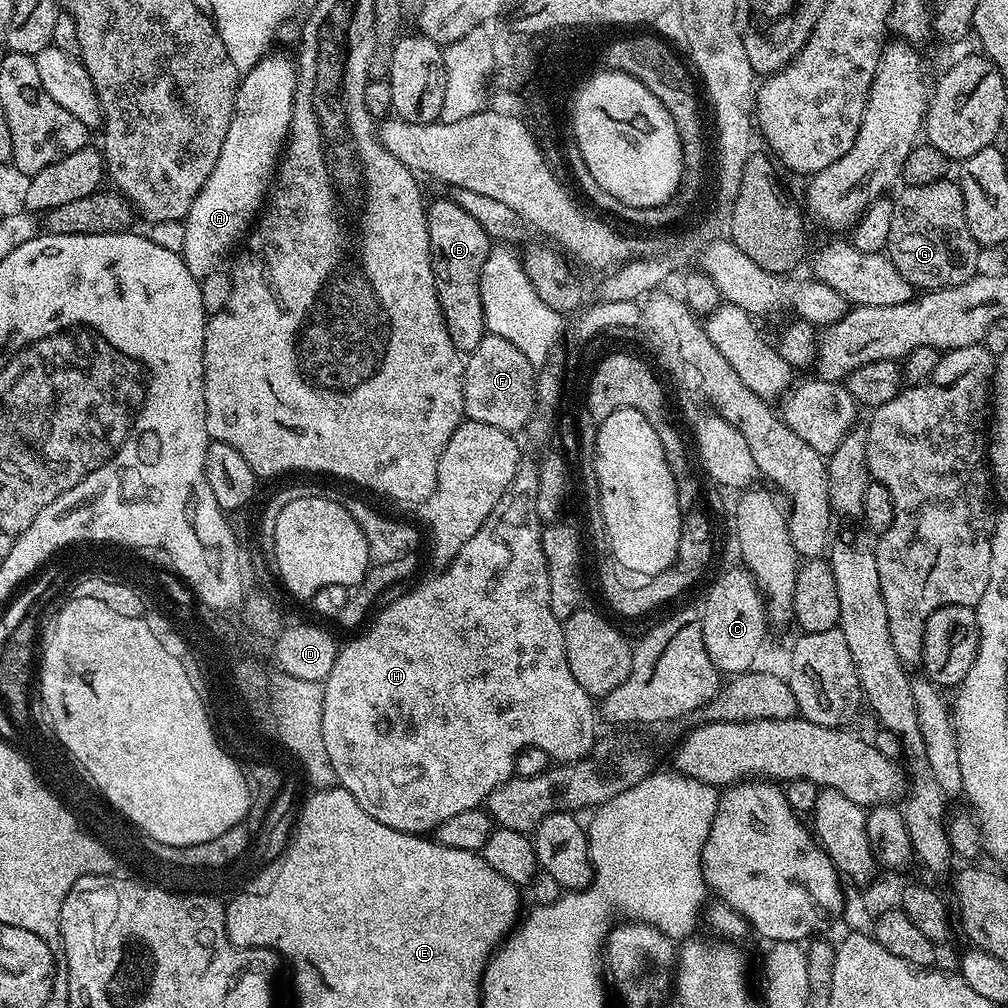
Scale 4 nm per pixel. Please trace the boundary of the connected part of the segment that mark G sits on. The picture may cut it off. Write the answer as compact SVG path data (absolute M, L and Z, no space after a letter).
M945 178L940 181L931 182L929 185L905 187L904 193L894 200L894 219L890 222L890 238L888 239L888 247L886 255L888 259L894 262L894 266L898 270L898 274L902 274L902 278L906 278L906 282L912 284L916 290L935 290L938 288L949 288L950 286L962 286L962 282L970 282L970 278L977 275L980 264L981 245L977 244L976 239L970 234L970 230L966 226L966 214L964 213L964 203L962 202L962 190L959 183L955 179Z

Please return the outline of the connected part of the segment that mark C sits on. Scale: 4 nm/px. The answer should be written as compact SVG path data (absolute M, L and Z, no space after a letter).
M743 566L724 572L708 588L704 596L702 618L702 642L710 662L722 674L747 672L760 656L760 647L764 644L764 627L770 624L768 609L763 595L756 587L756 578Z

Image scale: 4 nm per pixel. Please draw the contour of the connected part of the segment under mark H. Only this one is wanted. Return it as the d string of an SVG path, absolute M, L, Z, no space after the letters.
M521 459L518 470L514 474L514 482L510 482L510 486L506 486L506 494L502 494L502 498L498 498L498 506L494 506L494 510L490 510L490 514L486 518L486 522L482 522L482 526L478 530L478 534L474 534L474 538L470 538L470 542L466 542L466 546L462 546L460 553L447 566L429 580L421 582L417 588L412 588L408 593L400 594L392 603L385 603L384 609L376 616L376 621L361 634L357 640L352 640L348 645L341 647L336 654L334 662L334 670L330 670L330 674L322 681L324 689L324 701L322 702L322 743L326 746L326 755L330 758L330 766L334 766L334 774L338 781L339 787L344 788L350 794L354 794L354 798L358 802L358 806L362 806L362 810L366 810L366 814L370 814L370 818L378 818L378 822L382 822L382 826L390 826L399 832L410 832L413 834L428 834L435 830L442 822L446 822L446 818L454 818L454 814L462 814L462 810L470 810L471 808L479 808L488 799L488 795L492 793L500 784L505 784L507 780L512 779L516 772L516 756L523 752L526 748L537 748L542 750L545 756L556 762L573 762L575 760L583 760L592 751L592 747L596 745L598 733L596 733L596 720L598 721L598 708L594 703L593 697L586 694L586 690L582 690L582 686L578 686L574 674L570 674L570 662L566 662L566 646L564 645L564 626L556 617L554 610L550 610L550 574L548 573L548 563L546 562L546 554L542 550L542 523L538 516L538 510L535 509L535 502L538 497L538 480L539 466L535 459Z

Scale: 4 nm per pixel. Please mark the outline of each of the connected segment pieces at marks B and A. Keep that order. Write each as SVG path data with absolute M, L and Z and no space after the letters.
M429 203L426 211L434 286L438 294L438 302L442 306L442 318L450 334L450 342L454 342L454 346L460 353L471 354L486 334L480 279L482 266L486 266L486 258L494 244L483 226L456 203Z
M269 54L243 73L236 90L236 112L232 115L230 130L226 130L222 154L218 154L218 162L214 162L214 170L210 170L210 178L206 178L206 186L198 190L194 206L190 206L182 221L182 255L190 274L199 278L217 271L221 267L220 259L232 247L235 249L253 227L274 183L292 130L297 71L293 57L291 60L288 56Z

